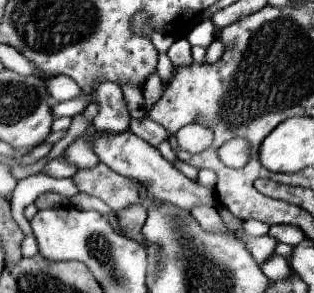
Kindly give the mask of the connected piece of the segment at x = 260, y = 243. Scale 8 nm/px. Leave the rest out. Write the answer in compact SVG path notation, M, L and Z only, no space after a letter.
M243 235L243 241L247 245L247 251L251 251L253 259L261 265L263 259L267 259L267 255L271 255L277 247L277 239L271 235L263 235L263 237L249 237Z

